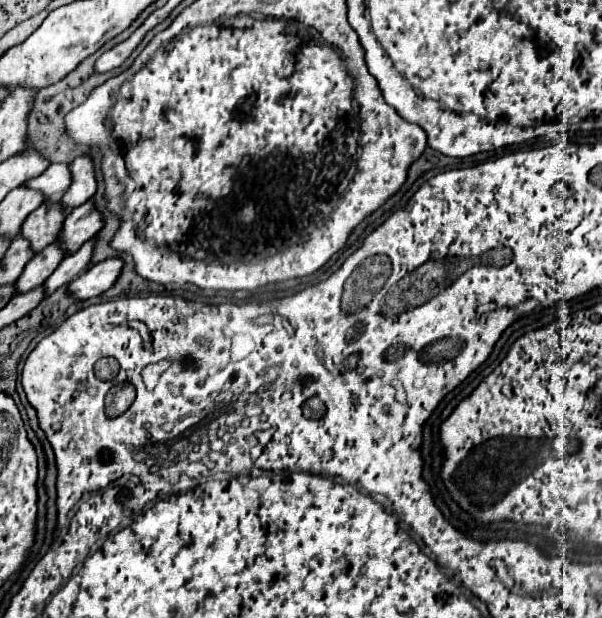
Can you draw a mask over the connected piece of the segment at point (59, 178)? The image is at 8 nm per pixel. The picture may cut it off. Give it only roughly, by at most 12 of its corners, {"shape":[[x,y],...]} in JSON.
{"shape":[[53,163],[23,187],[41,191],[45,201],[69,187],[69,167]]}

